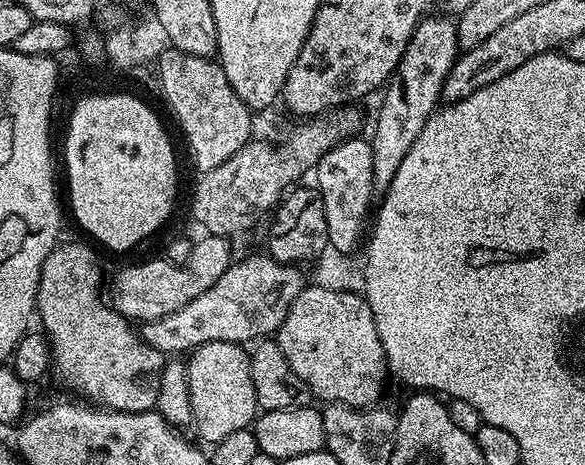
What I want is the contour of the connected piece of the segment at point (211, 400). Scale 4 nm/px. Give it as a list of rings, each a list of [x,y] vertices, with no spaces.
[[[202,343],[190,351],[186,363],[191,422],[208,444],[225,440],[225,436],[233,436],[233,432],[246,430],[254,423],[259,405],[257,392],[253,392],[251,355],[240,343]]]

